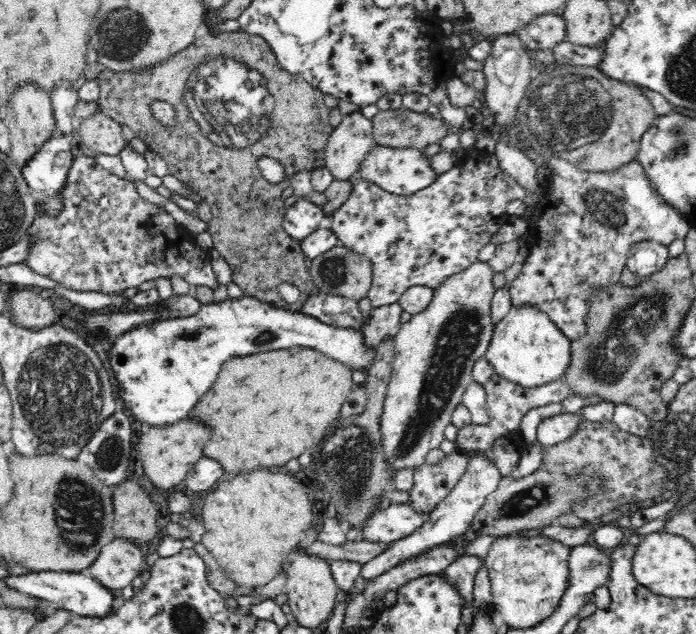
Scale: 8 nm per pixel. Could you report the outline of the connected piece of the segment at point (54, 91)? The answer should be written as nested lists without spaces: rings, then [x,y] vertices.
[[[58,81],[49,92],[56,130],[71,138],[74,108],[79,102],[78,91],[66,81]]]

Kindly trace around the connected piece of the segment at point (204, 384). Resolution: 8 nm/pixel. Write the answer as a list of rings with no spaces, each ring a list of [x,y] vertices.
[[[256,297],[230,298],[219,302],[201,304],[196,314],[183,317],[153,320],[148,326],[138,325],[112,340],[112,366],[119,382],[119,394],[128,409],[128,415],[138,428],[147,426],[170,426],[184,420],[188,412],[200,402],[200,398],[212,388],[220,368],[232,356],[248,356],[278,348],[306,346],[314,348],[343,362],[353,370],[367,372],[376,360],[376,347],[364,341],[364,331],[358,327],[337,327],[319,321],[318,318],[304,311],[281,309],[272,303],[261,301]]]

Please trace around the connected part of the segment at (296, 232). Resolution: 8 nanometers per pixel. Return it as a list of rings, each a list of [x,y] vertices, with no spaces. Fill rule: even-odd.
[[[298,198],[294,206],[285,212],[281,227],[290,238],[302,242],[325,224],[325,216],[320,207],[304,198]]]

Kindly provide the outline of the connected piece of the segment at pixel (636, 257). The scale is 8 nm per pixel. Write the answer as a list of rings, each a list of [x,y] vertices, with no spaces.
[[[641,240],[628,251],[625,266],[632,272],[647,277],[663,269],[669,258],[669,247],[652,240]]]

